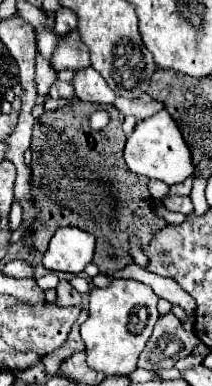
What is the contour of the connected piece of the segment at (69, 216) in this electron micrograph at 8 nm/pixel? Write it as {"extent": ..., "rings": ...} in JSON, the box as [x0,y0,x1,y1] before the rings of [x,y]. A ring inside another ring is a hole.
{"extent":[31,97,167,273],"rings":[[[73,97],[71,105],[45,111],[35,119],[31,141],[31,191],[39,215],[35,219],[33,245],[37,251],[45,253],[59,227],[75,225],[97,237],[97,255],[93,263],[101,273],[109,273],[133,263],[129,237],[139,237],[141,247],[145,247],[159,229],[167,227],[167,221],[153,211],[153,197],[147,187],[149,179],[133,175],[129,167],[125,167],[123,147],[127,135],[121,129],[121,113],[111,105],[109,125],[101,131],[93,131],[87,119],[97,109],[107,107],[97,107]]]}

